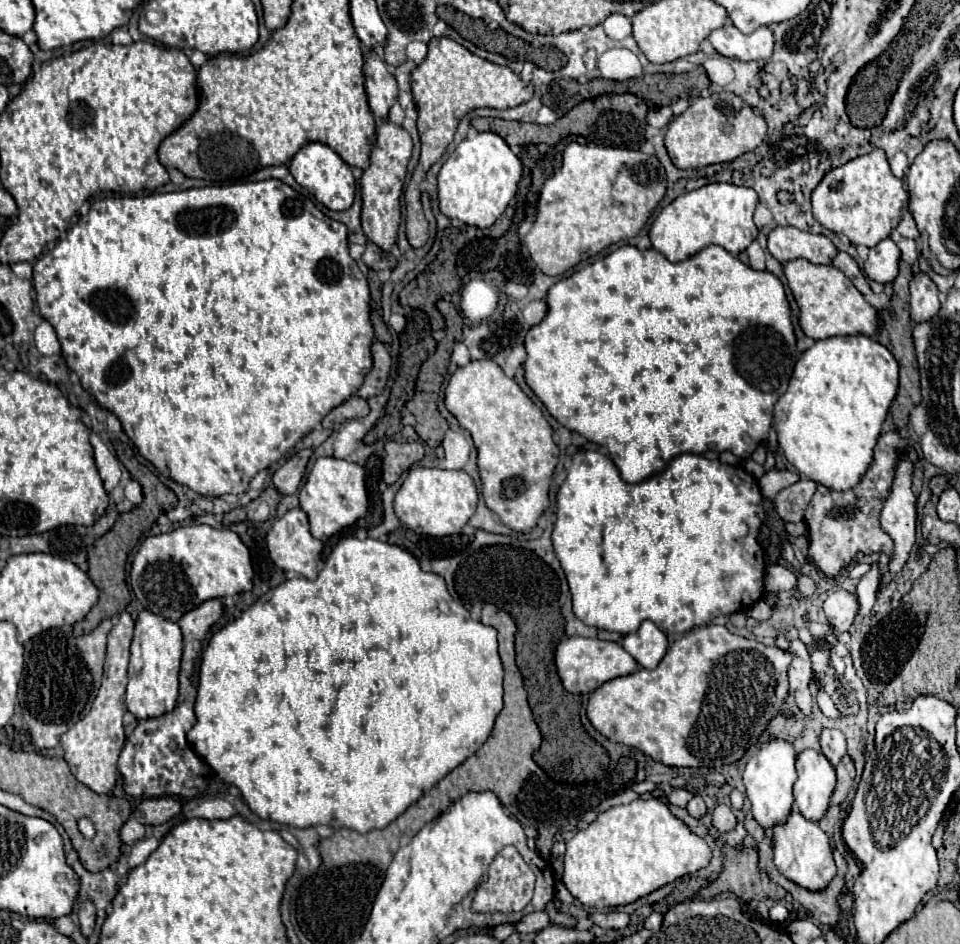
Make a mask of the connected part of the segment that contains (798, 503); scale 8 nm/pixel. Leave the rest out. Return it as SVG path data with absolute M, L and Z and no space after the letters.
M800 479L796 485L782 489L774 499L774 507L778 515L786 523L800 523L804 519L804 511L814 491L816 491L816 483L810 479Z

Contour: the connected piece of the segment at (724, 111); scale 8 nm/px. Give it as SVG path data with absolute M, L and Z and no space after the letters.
M722 91L710 97L692 99L690 107L672 119L666 129L664 145L670 161L678 169L700 169L714 163L734 161L736 157L754 151L766 137L766 121L738 95Z

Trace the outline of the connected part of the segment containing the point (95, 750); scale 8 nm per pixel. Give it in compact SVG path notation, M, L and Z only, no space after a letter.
M122 611L118 615L116 625L108 633L108 649L106 649L106 665L104 665L104 677L102 677L102 687L98 691L98 697L90 709L90 713L80 719L72 729L68 729L60 745L64 747L64 759L70 765L72 775L90 787L94 793L108 795L118 779L118 755L124 747L127 736L125 734L122 715L126 711L124 707L124 691L126 691L126 667L128 667L128 657L130 657L130 641L132 641L132 629L134 629L134 619Z

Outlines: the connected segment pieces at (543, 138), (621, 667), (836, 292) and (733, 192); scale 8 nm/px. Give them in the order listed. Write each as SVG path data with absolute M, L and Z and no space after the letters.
M600 95L596 99L588 99L578 103L572 111L560 117L554 125L536 125L536 123L518 123L518 121L504 121L492 117L476 117L472 119L472 127L476 131L492 131L506 139L510 147L516 145L530 145L530 143L546 143L556 145L560 139L568 135L582 135L588 137L594 145L606 147L622 147L622 149L640 149L644 143L644 129L646 129L646 113L648 107L636 95Z
M570 637L564 639L554 653L556 669L560 675L560 681L568 693L580 693L590 695L594 689L598 689L602 683L630 675L638 669L636 659L624 651L622 645L614 641L600 641L600 639L588 639L588 637Z
M794 259L782 265L788 287L798 303L798 323L804 335L812 339L826 339L834 335L876 335L878 311L862 297L852 281L832 265L814 265L806 259Z
M712 183L696 191L676 197L666 205L650 229L650 241L668 261L684 261L708 245L720 245L728 253L742 253L758 235L752 221L758 195L754 189L738 187L732 183Z

